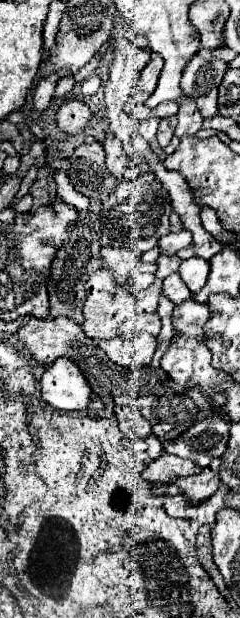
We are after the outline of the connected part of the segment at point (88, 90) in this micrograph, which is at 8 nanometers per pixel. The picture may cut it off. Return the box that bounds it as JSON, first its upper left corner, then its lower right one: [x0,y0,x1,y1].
[81,76,102,96]

